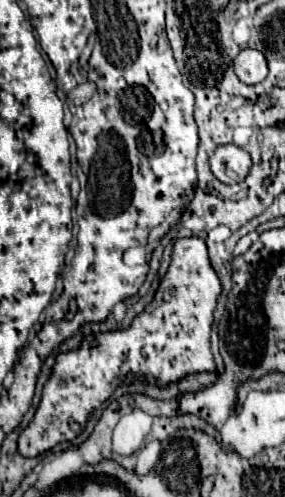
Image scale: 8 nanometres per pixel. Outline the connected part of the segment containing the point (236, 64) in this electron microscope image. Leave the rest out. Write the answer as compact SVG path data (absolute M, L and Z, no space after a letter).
M245 48L237 54L237 58L233 60L233 68L243 84L257 84L267 76L265 56L259 50L251 50L251 48Z

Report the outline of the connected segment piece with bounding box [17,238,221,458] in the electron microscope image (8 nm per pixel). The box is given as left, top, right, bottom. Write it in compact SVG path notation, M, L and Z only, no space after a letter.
M181 238L173 246L171 264L161 280L161 288L171 292L171 300L155 306L151 312L135 316L129 328L99 332L95 344L83 340L79 348L61 352L53 372L43 386L43 396L33 422L19 434L19 454L35 458L59 442L73 440L73 424L85 426L93 408L101 406L123 382L123 374L147 374L161 384L175 382L191 372L215 370L209 350L209 332L221 282L207 258L207 246L201 238Z

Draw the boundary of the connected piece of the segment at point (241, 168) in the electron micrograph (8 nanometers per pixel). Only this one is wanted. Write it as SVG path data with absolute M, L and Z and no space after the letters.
M235 144L219 146L209 158L209 162L211 162L211 172L223 184L239 184L241 180L245 180L251 168L251 156Z

